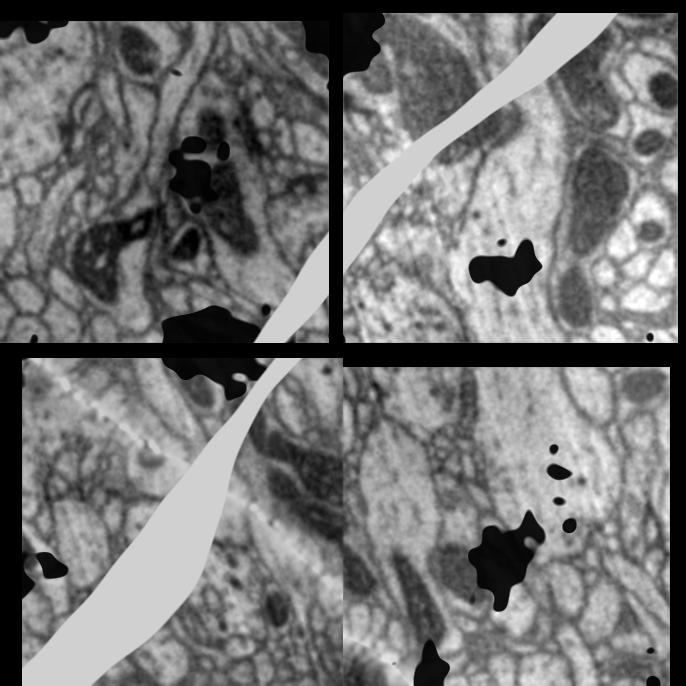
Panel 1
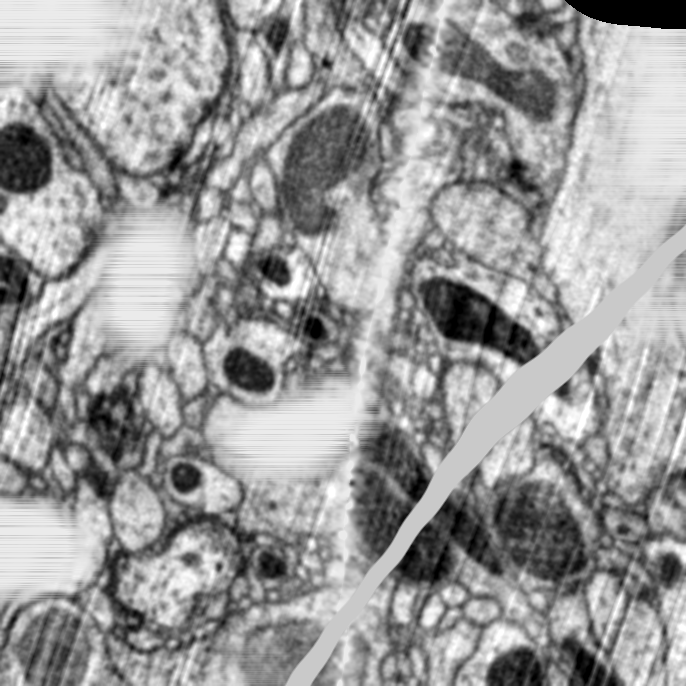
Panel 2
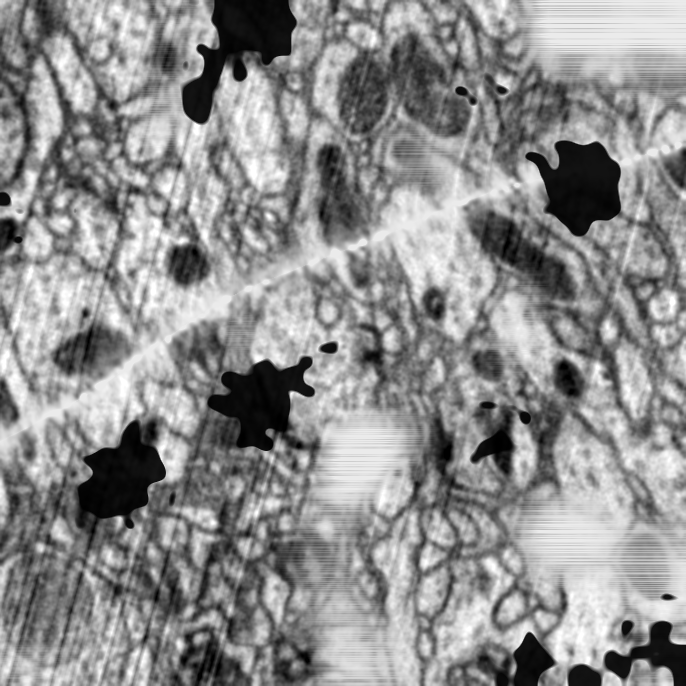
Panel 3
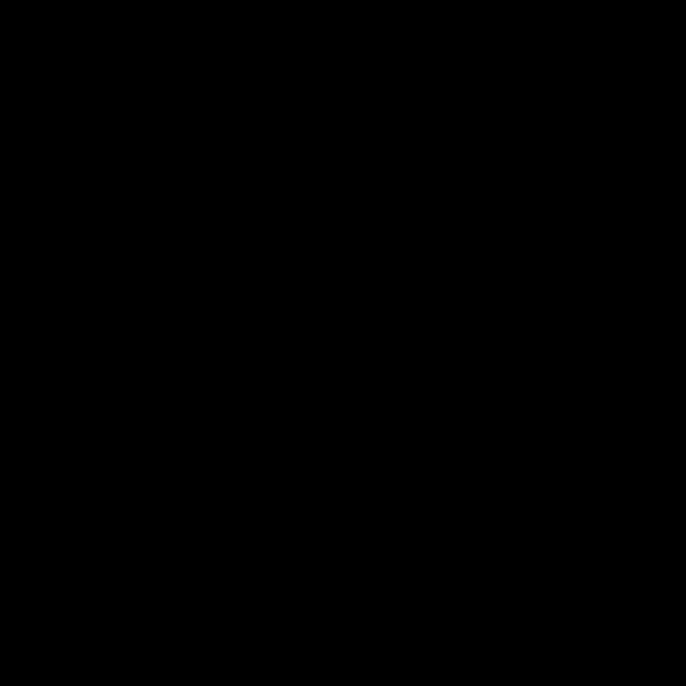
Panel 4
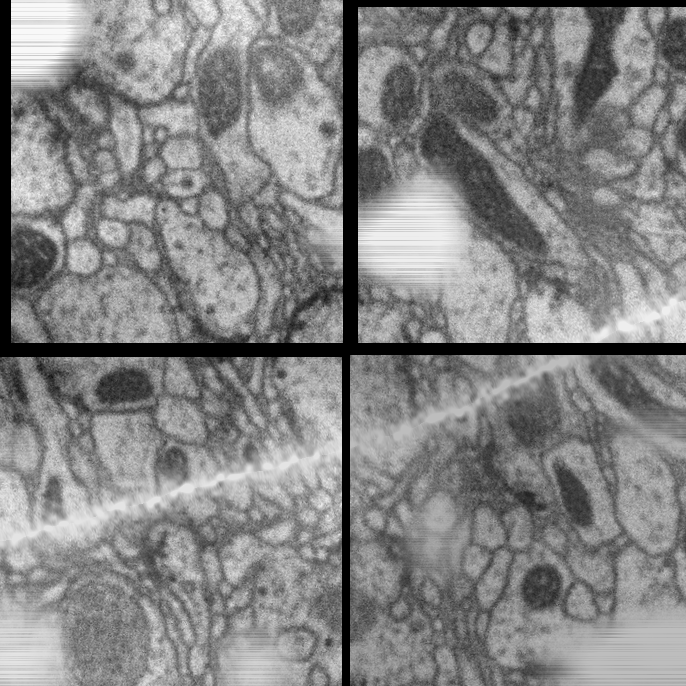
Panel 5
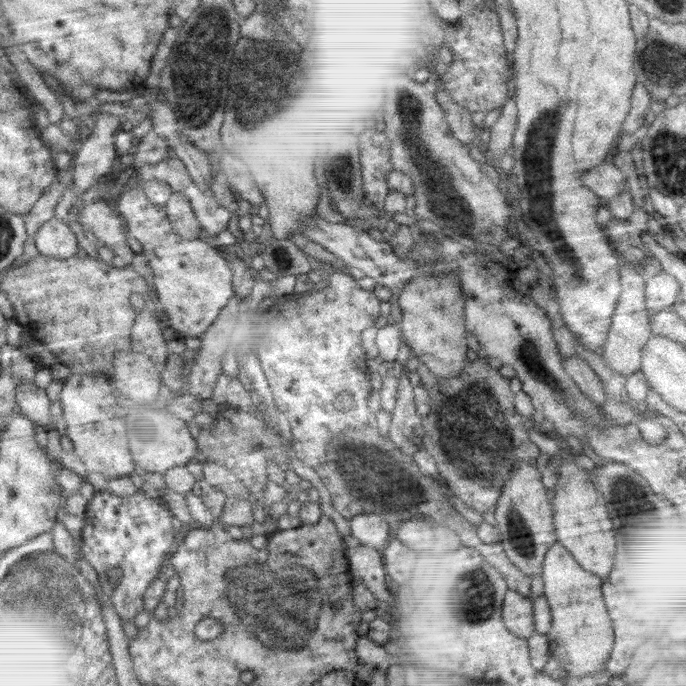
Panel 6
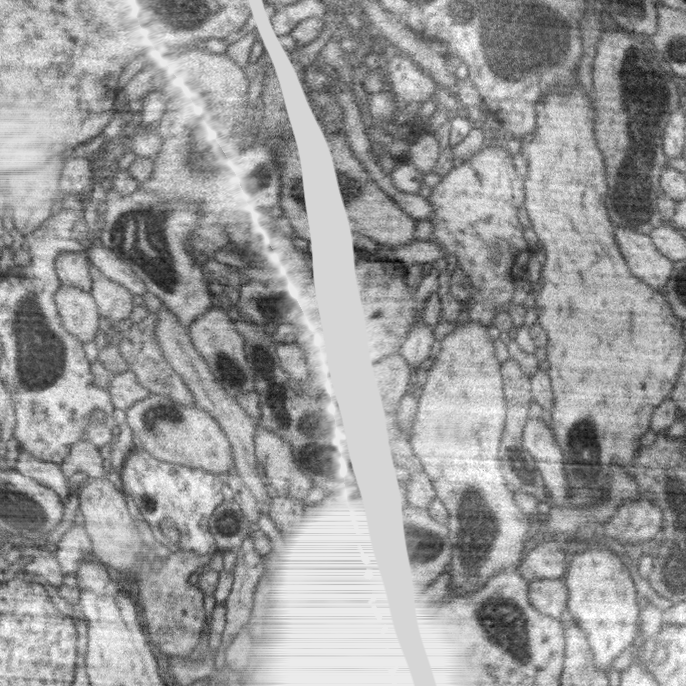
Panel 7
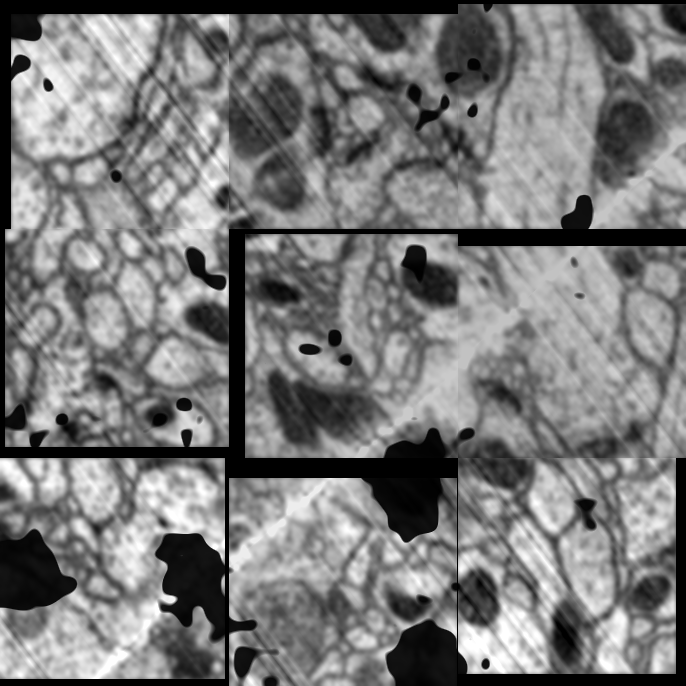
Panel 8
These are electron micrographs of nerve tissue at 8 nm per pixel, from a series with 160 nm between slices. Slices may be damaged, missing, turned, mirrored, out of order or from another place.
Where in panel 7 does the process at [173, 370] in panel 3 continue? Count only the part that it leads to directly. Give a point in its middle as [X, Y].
[115, 302]

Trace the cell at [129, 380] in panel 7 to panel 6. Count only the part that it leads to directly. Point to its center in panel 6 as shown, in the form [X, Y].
[208, 365]

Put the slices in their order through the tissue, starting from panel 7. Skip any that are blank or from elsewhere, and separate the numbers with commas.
7, 1, 8, 2, 6, 5, 3

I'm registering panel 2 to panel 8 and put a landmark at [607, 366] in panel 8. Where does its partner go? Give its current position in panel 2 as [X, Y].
[666, 441]

